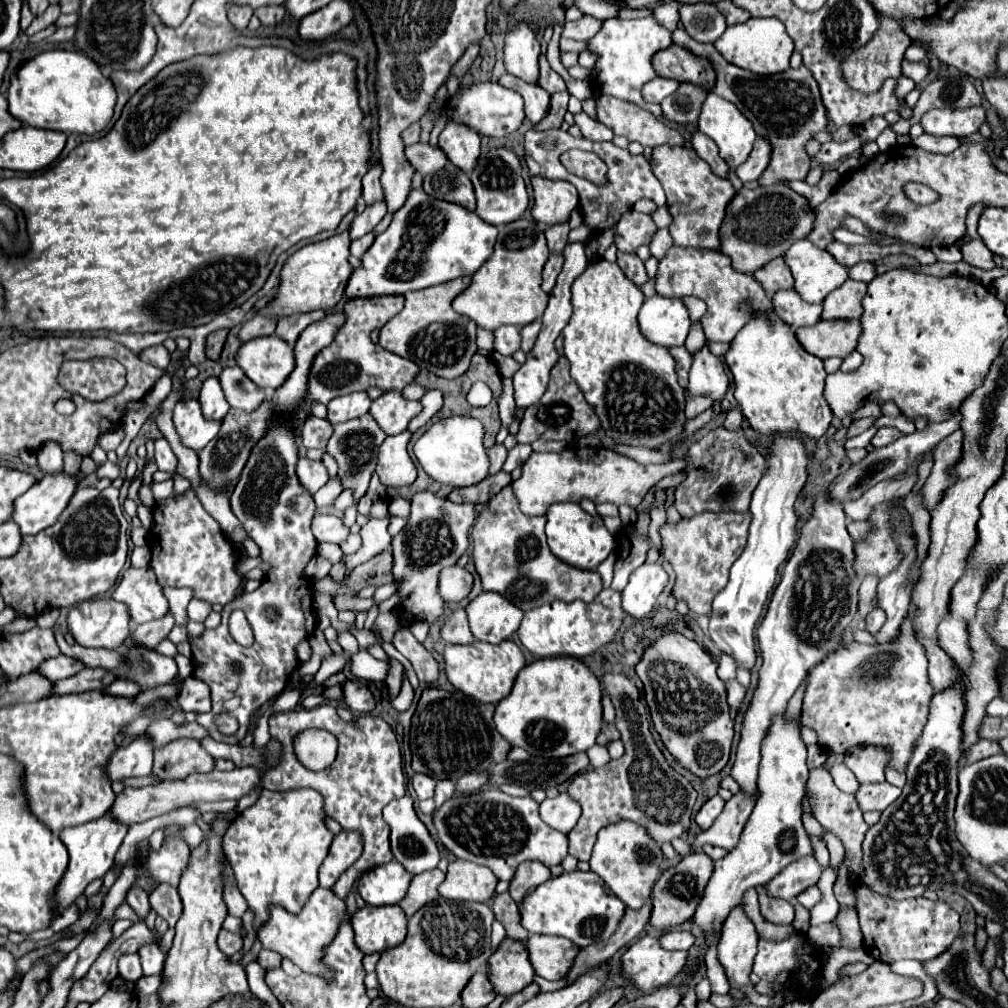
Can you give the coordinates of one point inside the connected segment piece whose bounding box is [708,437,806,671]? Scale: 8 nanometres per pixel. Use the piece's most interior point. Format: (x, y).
(737, 608)

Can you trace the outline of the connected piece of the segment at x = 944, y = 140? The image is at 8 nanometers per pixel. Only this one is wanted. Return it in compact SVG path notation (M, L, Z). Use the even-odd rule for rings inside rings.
M922 133L920 137L912 139L912 143L924 151L930 151L930 153L952 153L960 147L960 141L954 139L954 137L932 137L932 135L926 135Z

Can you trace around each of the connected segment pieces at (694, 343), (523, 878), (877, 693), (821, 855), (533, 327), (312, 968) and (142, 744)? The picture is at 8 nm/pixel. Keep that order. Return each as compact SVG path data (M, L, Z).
M694 321L694 323L692 323L692 327L690 327L688 341L686 341L686 349L688 349L690 353L694 353L694 351L696 351L696 349L700 349L704 343L706 343L706 337L704 337L702 325L700 325L700 321Z
M528 861L528 863L520 863L512 881L510 881L510 895L516 903L522 901L526 891L532 891L534 887L538 887L540 883L548 881L550 869L546 865L540 865L538 861Z
M908 615L894 643L862 645L854 641L846 649L830 653L810 671L802 725L812 727L818 733L818 743L834 753L846 753L858 743L884 743L894 753L894 769L906 771L932 699L926 665L924 647L916 641Z
M812 837L812 843L816 845L816 859L818 859L820 867L826 869L828 867L828 849L826 849L826 845L822 841L818 841L816 837Z
M538 319L532 321L532 323L528 323L528 325L524 325L520 329L520 335L522 335L522 351L524 353L528 353L534 347L534 341L536 341L538 331L540 331L540 321Z
M318 887L308 899L308 905L304 905L300 915L296 917L292 917L290 913L284 913L284 909L272 909L272 921L268 921L264 929L260 929L260 941L266 949L278 951L282 957L290 959L304 973L318 975L330 983L334 979L334 969L324 965L324 953L326 953L326 947L334 941L340 925L346 921L344 905L346 905L344 899L340 901L340 897L332 889Z
M136 739L128 747L118 747L106 763L106 777L114 781L122 781L126 777L140 777L152 771L150 767L152 745L146 739Z

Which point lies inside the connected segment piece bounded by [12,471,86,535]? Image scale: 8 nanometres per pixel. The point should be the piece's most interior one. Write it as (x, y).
(41, 505)

